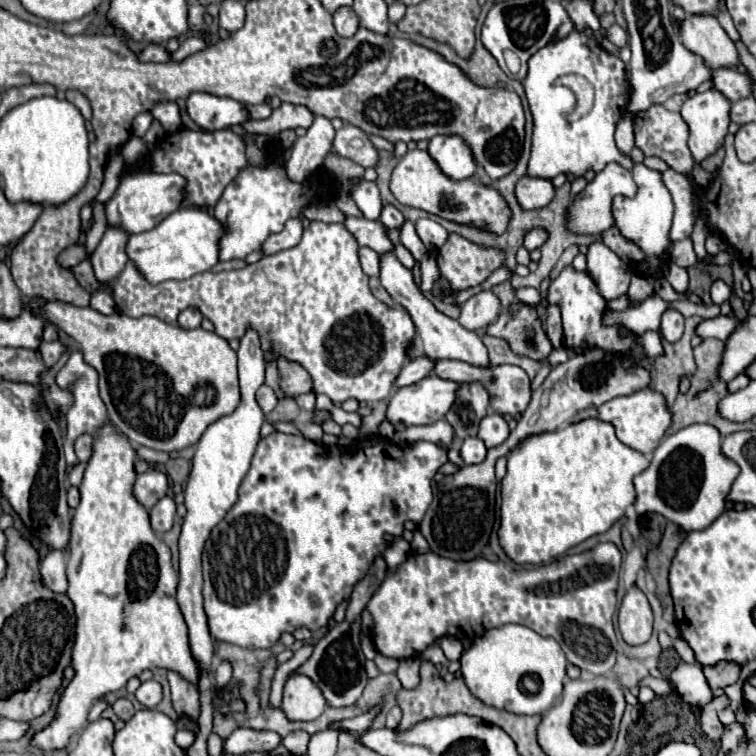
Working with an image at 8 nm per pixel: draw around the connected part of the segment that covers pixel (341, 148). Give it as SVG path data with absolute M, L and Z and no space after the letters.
M344 125L340 131L336 131L332 151L340 157L348 157L356 161L362 167L376 167L380 159L378 149L372 145L368 133L360 131L354 125Z

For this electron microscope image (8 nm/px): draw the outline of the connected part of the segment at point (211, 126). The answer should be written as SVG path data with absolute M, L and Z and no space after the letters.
M192 93L188 97L188 115L198 127L206 131L218 131L228 125L240 125L248 119L242 103L210 93Z

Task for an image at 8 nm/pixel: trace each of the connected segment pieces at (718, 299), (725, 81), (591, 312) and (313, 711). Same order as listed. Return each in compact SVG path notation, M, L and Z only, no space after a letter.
M720 279L712 283L712 301L716 305L722 305L724 301L730 301L730 297L732 297L732 287L730 285L726 285Z
M720 69L714 71L714 87L722 91L730 101L740 101L744 97L752 97L752 85L754 79L748 73L732 71L732 69Z
M566 267L552 283L546 295L548 303L558 305L562 311L562 327L564 327L564 345L570 347L574 353L582 353L588 347L602 347L608 351L616 351L616 353L628 353L634 355L638 359L638 365L652 369L652 361L644 355L642 347L636 343L634 335L620 335L620 327L612 325L606 327L602 325L602 315L606 309L606 299L598 293L596 283L590 279L588 273L578 273L574 271L574 267Z
M292 673L284 685L282 709L290 721L312 721L326 709L320 687L308 679L308 675Z

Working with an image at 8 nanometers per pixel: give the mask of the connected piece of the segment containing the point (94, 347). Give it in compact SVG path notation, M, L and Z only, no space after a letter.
M50 301L36 313L78 341L86 363L100 373L100 397L108 409L108 419L134 445L144 445L166 453L196 445L210 423L214 423L218 417L230 415L240 403L236 351L226 339L212 331L204 331L202 327L182 329L150 315L138 319L124 313L102 315L90 307L82 309L60 301Z

